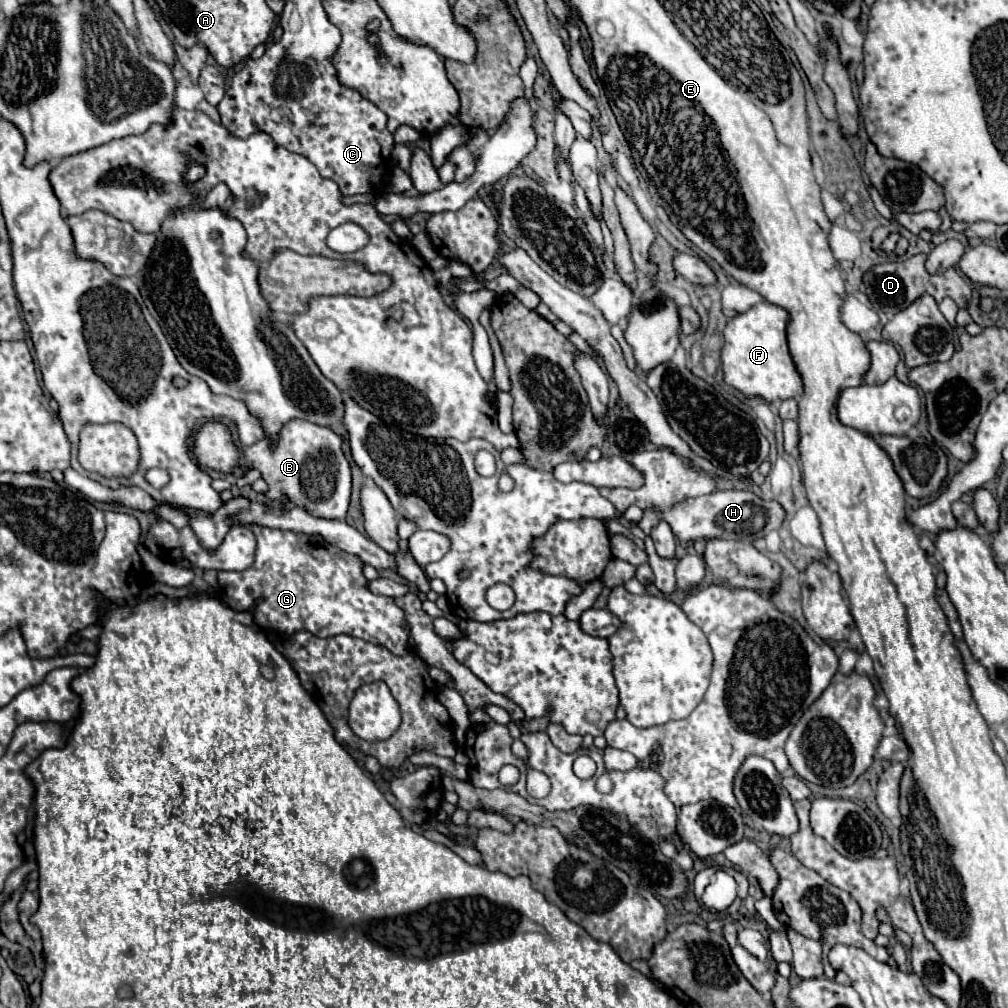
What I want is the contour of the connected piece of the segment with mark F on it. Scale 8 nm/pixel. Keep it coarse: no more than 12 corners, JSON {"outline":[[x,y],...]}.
{"outline":[[756,303],[724,329],[726,385],[768,403],[800,397],[788,311]]}

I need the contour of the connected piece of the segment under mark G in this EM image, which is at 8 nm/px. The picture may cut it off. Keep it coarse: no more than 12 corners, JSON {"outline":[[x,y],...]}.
{"outline":[[260,525],[218,573],[262,629],[346,633],[408,653],[404,613],[360,557]]}

